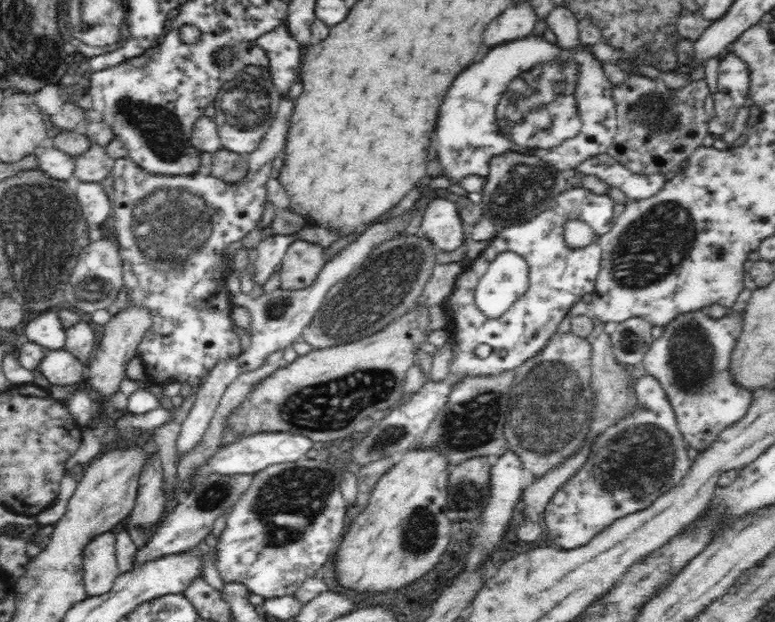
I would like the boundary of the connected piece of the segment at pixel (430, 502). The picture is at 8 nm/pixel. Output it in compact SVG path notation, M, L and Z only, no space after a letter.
M410 449L394 459L391 469L387 470L386 474L383 474L378 479L374 490L371 490L370 502L367 502L366 510L352 518L346 526L345 534L340 540L334 556L335 579L338 585L346 587L346 590L354 590L356 593L360 593L360 595L367 595L368 591L370 591L370 594L384 594L388 590L398 590L398 588L404 588L408 584L413 584L414 580L419 580L421 577L424 577L441 562L440 556L445 553L450 544L450 538L452 538L450 532L452 532L453 523L446 515L449 511L448 502L446 502L448 499L448 470L446 468L448 468L446 457L442 453L434 450Z

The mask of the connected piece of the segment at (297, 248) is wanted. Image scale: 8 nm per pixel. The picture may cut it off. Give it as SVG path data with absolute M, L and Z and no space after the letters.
M302 237L288 245L279 277L282 290L302 290L313 285L327 263L320 245Z

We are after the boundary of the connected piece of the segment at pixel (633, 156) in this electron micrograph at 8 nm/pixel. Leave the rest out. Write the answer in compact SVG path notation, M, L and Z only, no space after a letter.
M628 75L622 84L614 85L613 88L613 100L617 108L617 134L607 153L636 175L665 175L701 147L704 138L710 134L706 123L709 116L704 110L708 94L709 89L705 80L691 82L680 89L670 89L670 86L659 79L651 80L638 75Z

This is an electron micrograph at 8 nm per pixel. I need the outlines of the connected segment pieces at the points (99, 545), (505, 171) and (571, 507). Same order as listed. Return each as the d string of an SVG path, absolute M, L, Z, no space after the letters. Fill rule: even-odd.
M114 533L99 534L83 551L84 585L88 597L98 597L112 590L122 572L118 569Z
M514 150L495 156L489 161L481 207L484 216L496 223L498 232L505 226L528 222L550 208L562 191L573 187L567 181L567 172L554 168L552 164L546 164L535 154Z
M645 375L635 380L635 400L638 406L617 423L609 426L590 444L586 462L550 496L543 510L546 532L562 550L574 550L574 547L586 546L591 538L600 534L607 526L619 518L644 510L660 495L669 491L686 476L691 462L688 459L687 442L677 425L676 415L665 390L658 379Z

